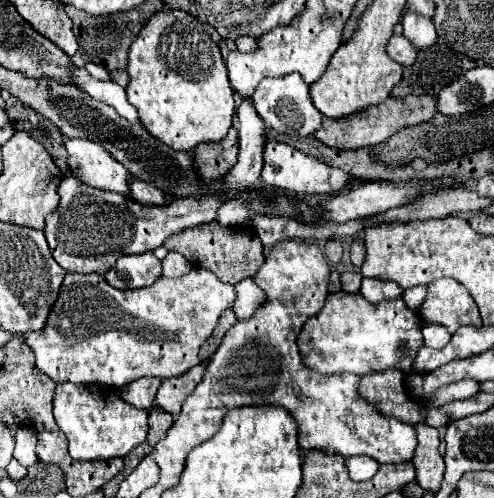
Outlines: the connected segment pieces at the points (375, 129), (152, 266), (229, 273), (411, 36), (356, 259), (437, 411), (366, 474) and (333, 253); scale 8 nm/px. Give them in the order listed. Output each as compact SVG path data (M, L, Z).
M409 94L405 98L389 96L383 104L369 106L357 114L337 118L337 120L325 118L323 128L315 136L331 148L341 148L341 150L369 148L369 146L377 146L377 144L385 142L387 138L391 138L395 132L399 132L403 128L431 120L435 116L435 112L437 112L437 98L435 96L417 96L417 94Z
M151 252L143 254L129 254L121 256L105 274L105 280L109 286L119 290L133 290L151 286L161 276L161 260L157 260Z
M211 222L211 224L201 224L201 228L187 228L181 234L175 234L169 238L169 250L179 248L177 252L183 252L183 256L187 256L193 262L199 258L193 266L211 270L223 282L237 284L243 278L255 276L263 264L263 246L261 246L259 236L255 236L255 232L239 232L239 226L217 228L217 224Z
M407 12L401 24L403 24L403 36L413 44L415 50L423 50L437 40L437 32L431 18L419 16L415 12Z
M355 240L353 246L350 248L350 258L353 260L353 264L357 267L361 267L365 260L365 245L363 240Z
M431 408L431 410L427 412L425 424L433 426L433 428L441 428L441 426L447 424L447 416L443 416L443 410L441 410L441 408Z
M351 456L351 458L347 458L349 476L355 482L373 478L375 476L375 466L377 466L377 462L371 456Z
M329 240L329 242L325 244L325 256L327 256L331 262L339 262L341 254L343 254L343 248L341 248L341 242L339 242L339 240Z

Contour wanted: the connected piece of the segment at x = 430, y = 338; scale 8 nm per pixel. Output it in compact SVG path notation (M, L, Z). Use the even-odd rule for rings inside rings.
M425 324L425 328L423 328L423 338L425 338L425 346L443 348L443 346L449 342L451 334L449 334L443 326L439 326L439 324Z

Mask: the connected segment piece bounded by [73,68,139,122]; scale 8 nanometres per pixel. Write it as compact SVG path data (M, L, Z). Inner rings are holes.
M85 68L79 70L79 72L75 72L73 80L75 80L87 94L91 94L93 98L103 100L103 102L107 102L109 106L113 106L125 120L129 120L129 122L139 122L139 116L137 116L135 108L127 102L125 88L119 86L117 82L101 82L101 80L95 80L93 76L89 76L89 72L87 72Z

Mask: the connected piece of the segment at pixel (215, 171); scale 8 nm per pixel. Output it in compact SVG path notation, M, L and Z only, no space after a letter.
M229 128L229 134L221 142L205 142L195 148L195 166L205 180L213 180L227 174L235 166L237 152L239 132L237 128Z

